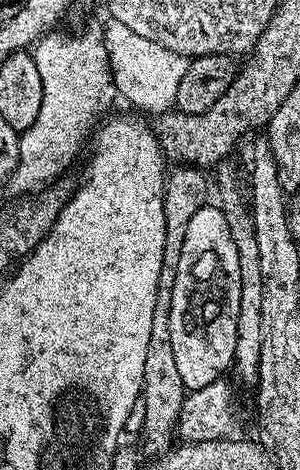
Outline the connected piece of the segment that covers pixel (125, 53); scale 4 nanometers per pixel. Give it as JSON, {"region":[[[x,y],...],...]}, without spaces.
{"region":[[[109,20],[104,23],[104,30],[110,70],[118,95],[152,116],[172,111],[176,104],[179,82],[187,71],[190,59],[165,48],[161,42],[155,43],[154,40],[137,36],[124,24]]]}

